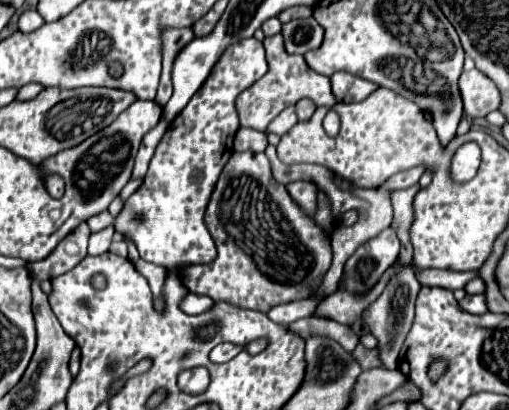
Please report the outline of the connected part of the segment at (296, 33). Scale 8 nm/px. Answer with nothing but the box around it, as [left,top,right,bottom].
[281,17,323,55]

